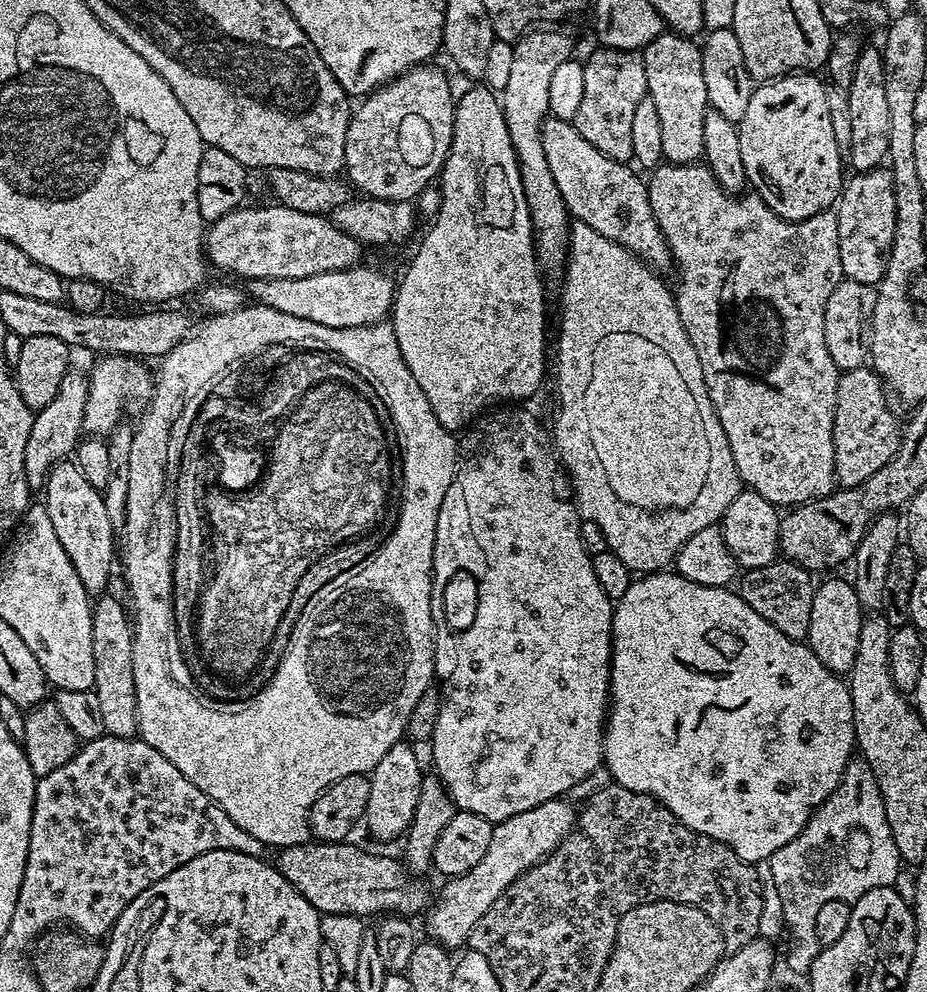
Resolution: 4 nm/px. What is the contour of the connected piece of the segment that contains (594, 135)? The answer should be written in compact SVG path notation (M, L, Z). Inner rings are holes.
M603 46L597 49L597 52L589 54L588 60L583 61L582 102L578 105L578 114L574 123L578 134L582 134L582 138L586 138L590 146L602 150L602 154L610 158L628 162L632 160L632 119L634 119L638 102L642 102L642 98L648 94L644 54L643 51L614 50Z

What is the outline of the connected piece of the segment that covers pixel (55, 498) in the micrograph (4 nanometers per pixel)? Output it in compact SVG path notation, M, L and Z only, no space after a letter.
M74 462L55 464L48 475L48 482L42 489L42 503L50 514L50 523L54 526L54 531L58 534L62 547L66 549L66 554L70 557L70 562L74 562L74 570L78 570L78 578L82 578L82 586L87 590L89 597L99 598L109 591L108 579L112 576L112 559L118 556L118 536L112 527L110 518L106 514L106 502L101 489L90 486L86 482L86 474L78 470Z

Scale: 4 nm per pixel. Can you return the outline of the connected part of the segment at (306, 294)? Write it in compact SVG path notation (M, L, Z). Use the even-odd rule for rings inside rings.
M357 266L341 272L319 272L310 278L274 278L250 280L246 292L255 303L282 310L282 314L295 314L318 322L318 326L349 328L379 324L391 313L392 300L396 296L396 284L380 268Z

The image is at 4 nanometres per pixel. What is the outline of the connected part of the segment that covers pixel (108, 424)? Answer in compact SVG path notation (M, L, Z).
M100 356L97 364L93 366L92 372L87 373L88 377L88 398L86 400L86 414L84 415L84 432L96 438L107 437L125 419L124 411L131 404L143 405L152 399L154 387L154 376L143 359L135 356Z

